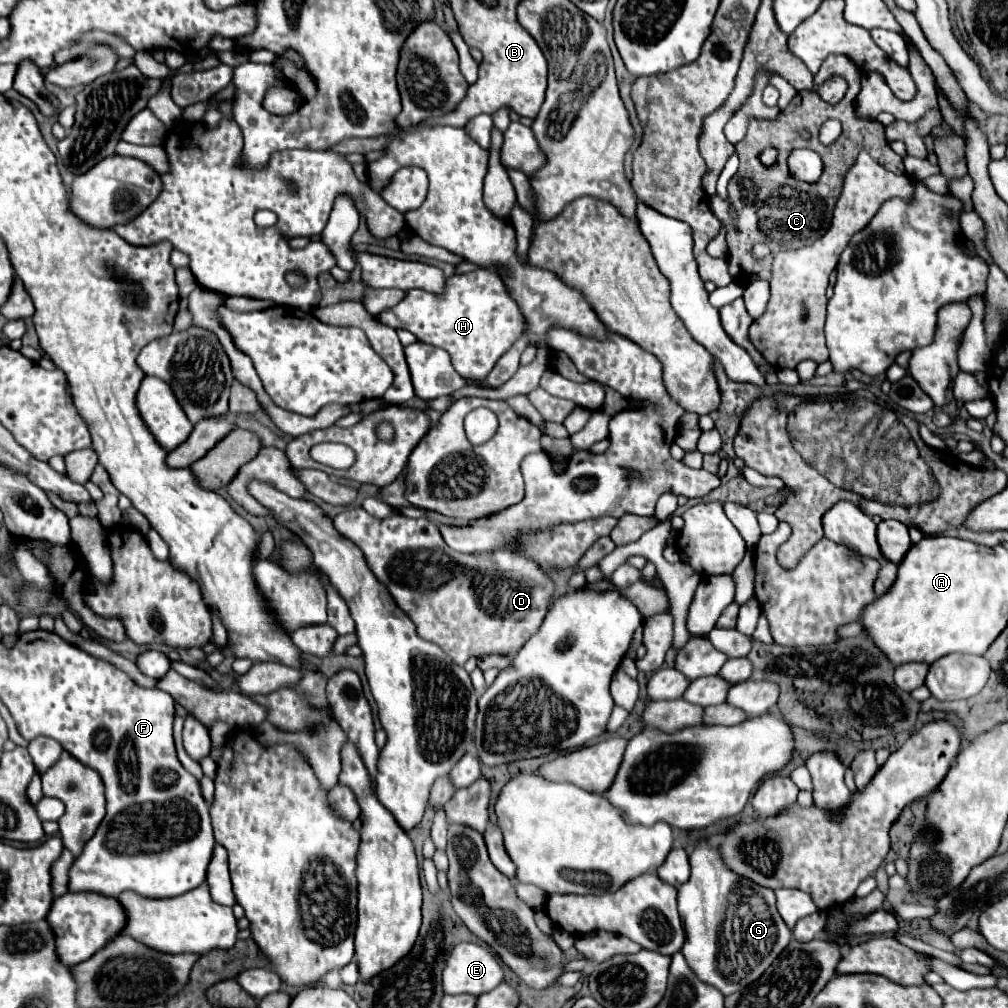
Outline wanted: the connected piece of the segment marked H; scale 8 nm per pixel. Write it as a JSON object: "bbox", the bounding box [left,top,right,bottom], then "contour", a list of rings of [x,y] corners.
{"bbox":[378,269,522,379],"contour":[[[476,269],[466,275],[452,275],[446,281],[446,293],[444,295],[432,295],[422,289],[412,289],[406,293],[406,297],[394,305],[392,309],[386,309],[378,315],[378,319],[384,325],[390,325],[392,329],[406,329],[418,337],[422,343],[430,343],[434,347],[440,347],[448,351],[454,369],[462,377],[472,377],[472,379],[484,379],[496,361],[514,345],[518,335],[522,333],[522,317],[518,313],[518,307],[514,305],[512,297],[508,295],[502,279],[498,279],[494,273]]]}

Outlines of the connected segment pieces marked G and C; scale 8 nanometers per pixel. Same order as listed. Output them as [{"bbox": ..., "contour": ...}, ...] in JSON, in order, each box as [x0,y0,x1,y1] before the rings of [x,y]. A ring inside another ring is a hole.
[{"bbox":[678,839,792,995],"contour":[[[700,839],[690,855],[690,867],[690,879],[678,889],[678,911],[686,931],[682,955],[698,979],[714,985],[722,995],[736,993],[772,965],[790,943],[792,931],[776,913],[774,893],[726,869],[718,847]]]},{"bbox":[710,55,906,281],"contour":[[[830,55],[822,63],[818,75],[842,75],[848,81],[846,97],[838,105],[828,105],[814,91],[802,91],[792,99],[792,103],[784,111],[780,111],[780,115],[776,119],[770,119],[770,121],[768,119],[750,119],[746,137],[736,143],[736,151],[740,155],[740,169],[728,183],[732,207],[728,207],[726,201],[722,201],[718,197],[710,199],[710,205],[718,205],[716,207],[718,219],[728,227],[728,255],[730,255],[728,263],[730,263],[730,273],[734,275],[736,281],[738,281],[738,269],[742,269],[750,277],[770,279],[772,259],[770,257],[756,259],[752,255],[754,243],[766,243],[770,247],[770,251],[776,253],[776,251],[784,251],[784,249],[798,249],[798,247],[812,245],[816,239],[820,239],[826,233],[826,229],[830,227],[830,221],[832,221],[834,205],[836,205],[842,185],[844,185],[844,175],[854,165],[854,161],[862,149],[868,151],[870,157],[876,159],[884,169],[888,169],[896,175],[906,173],[902,157],[890,149],[890,145],[884,137],[884,125],[878,121],[862,121],[854,115],[854,99],[860,91],[860,77],[862,77],[860,69],[842,55]],[[832,117],[842,121],[842,135],[832,145],[822,145],[818,141],[820,125]],[[798,129],[810,131],[812,139],[800,141],[802,145],[798,145]],[[766,147],[776,147],[780,153],[778,163],[774,167],[764,167],[760,163],[760,153]],[[798,147],[808,147],[808,149],[814,149],[816,153],[820,153],[822,163],[824,163],[824,173],[816,183],[794,181],[794,177],[790,175],[786,159],[788,159],[788,153]],[[732,209],[738,215],[736,227],[732,225],[732,217],[730,217]]]}]

